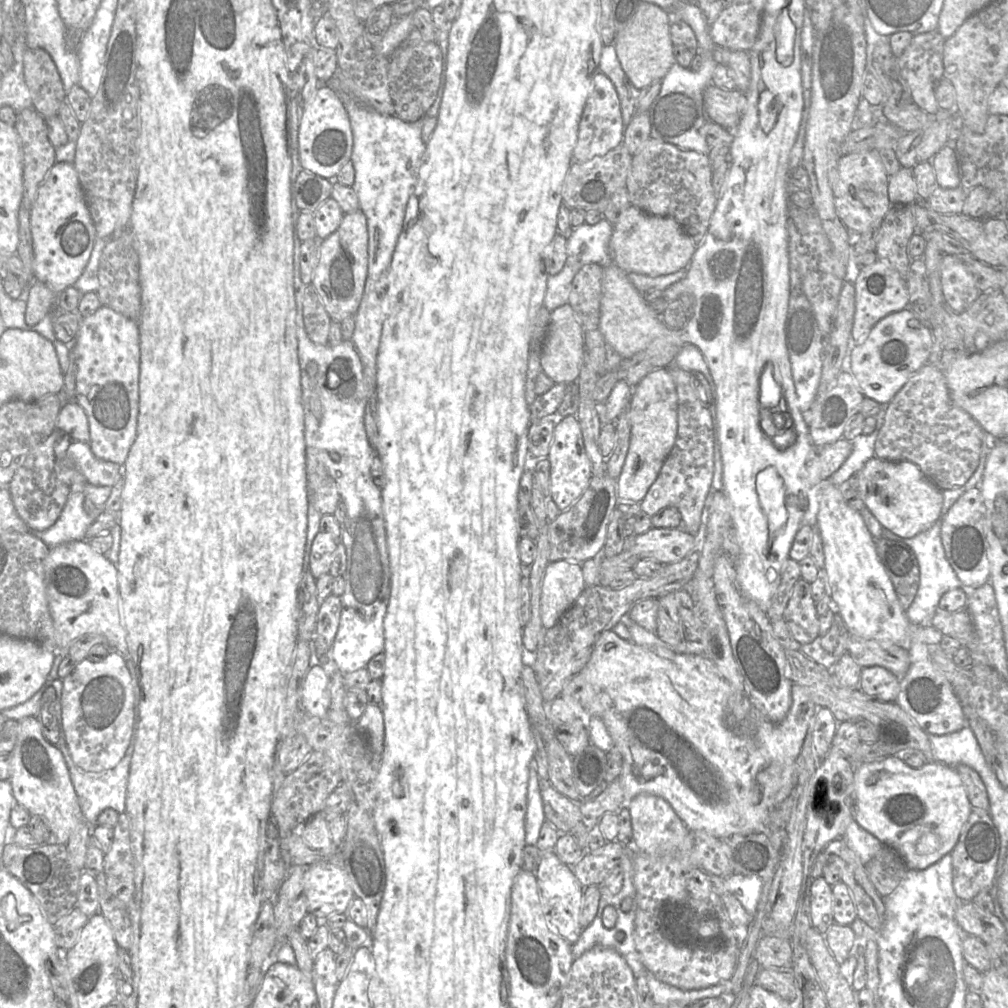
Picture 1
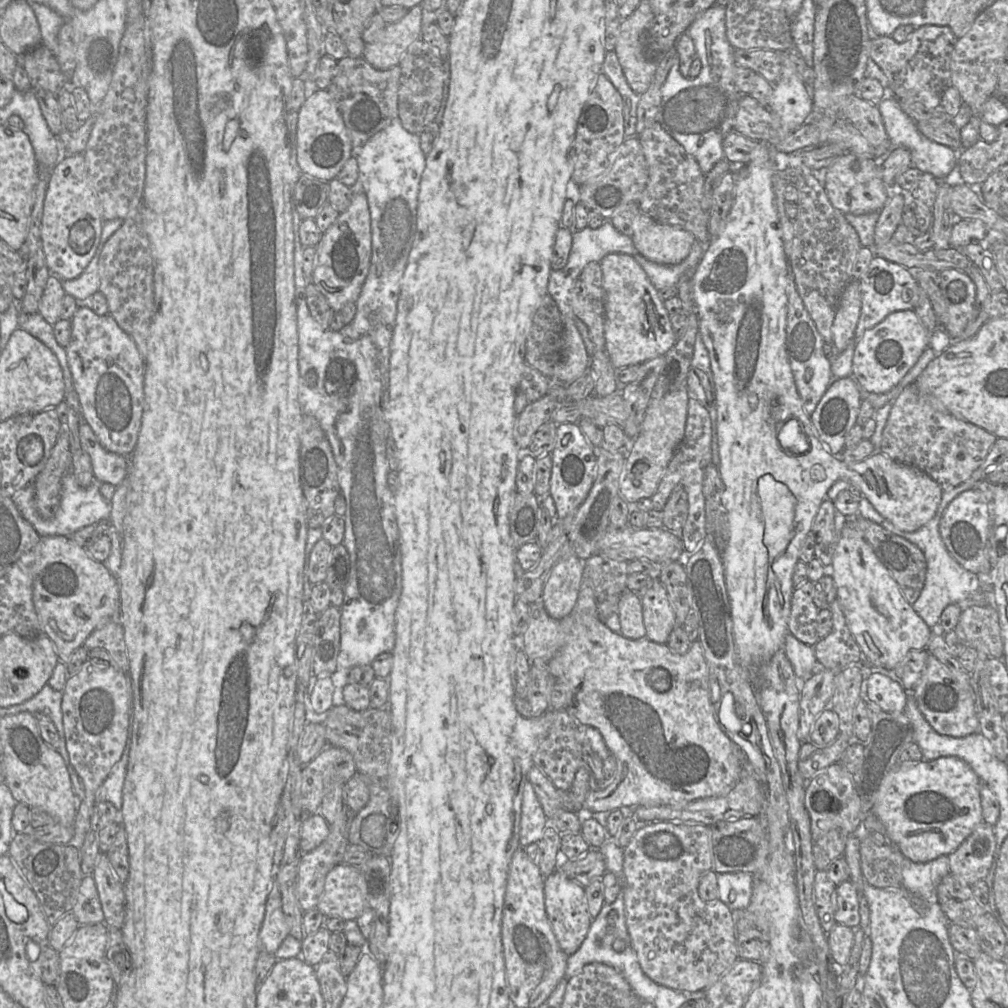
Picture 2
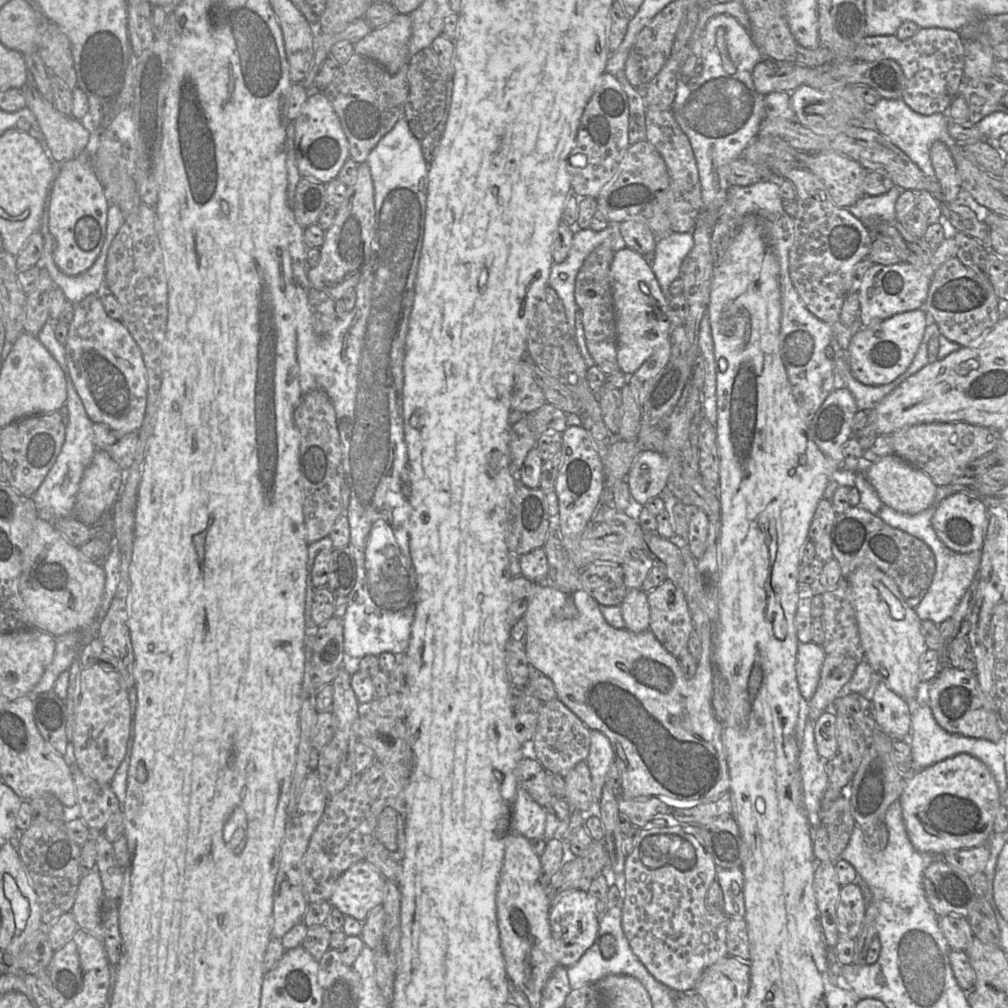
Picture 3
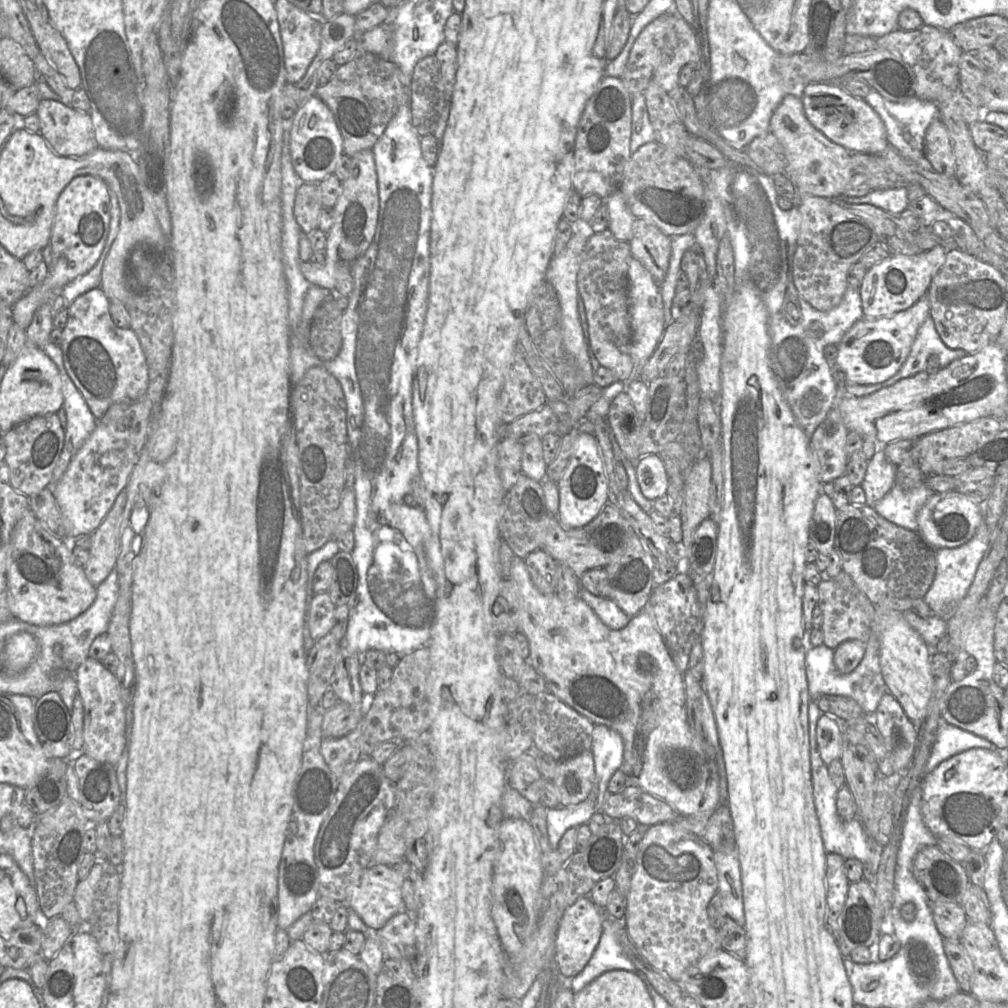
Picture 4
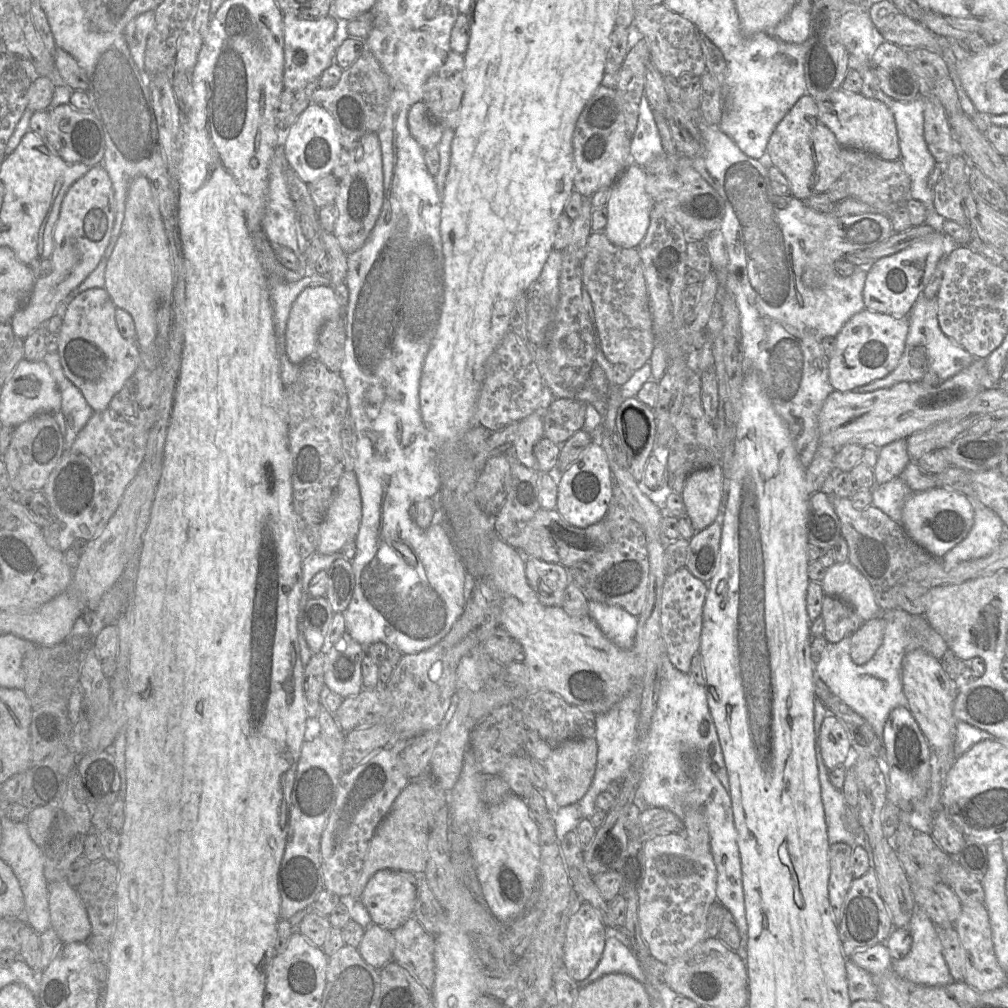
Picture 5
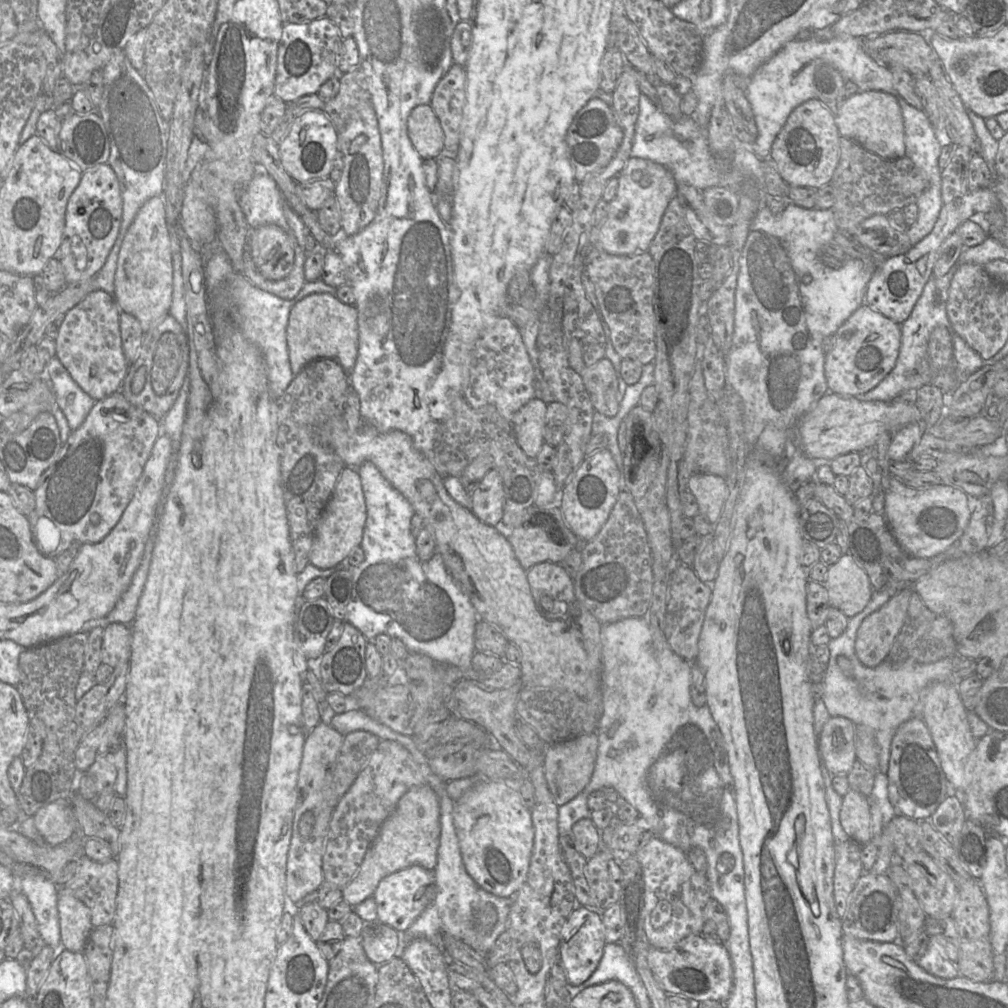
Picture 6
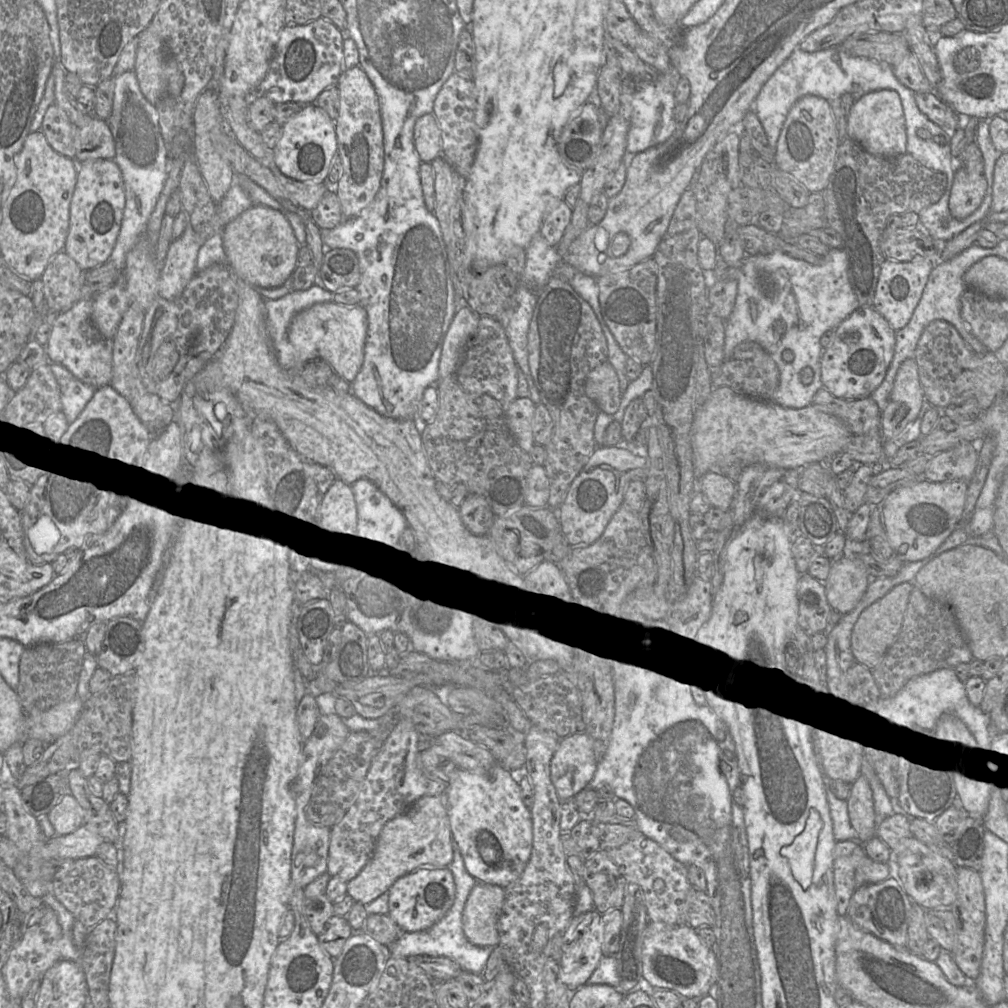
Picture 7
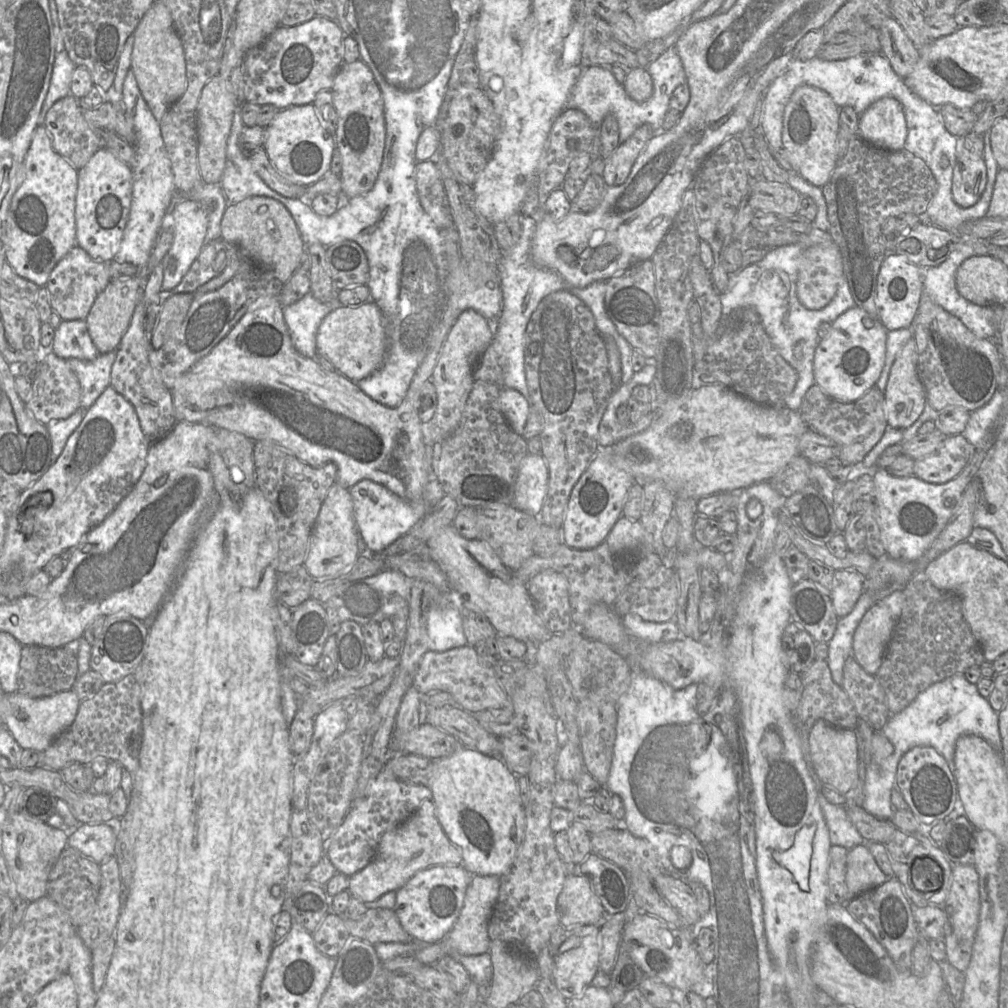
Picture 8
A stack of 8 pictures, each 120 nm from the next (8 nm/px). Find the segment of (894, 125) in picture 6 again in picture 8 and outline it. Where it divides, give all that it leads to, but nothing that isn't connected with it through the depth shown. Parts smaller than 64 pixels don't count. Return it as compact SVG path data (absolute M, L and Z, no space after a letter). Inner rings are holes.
M893 97L872 103L859 116L858 137L882 149L904 149L907 124L902 104Z

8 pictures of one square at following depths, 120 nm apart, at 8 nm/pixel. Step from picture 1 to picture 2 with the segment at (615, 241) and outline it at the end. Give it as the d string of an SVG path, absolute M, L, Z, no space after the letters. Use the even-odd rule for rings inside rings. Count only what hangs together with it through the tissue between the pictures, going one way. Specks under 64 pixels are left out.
M642 212L634 218L632 227L631 239L638 254L657 264L682 262L696 242L689 231L660 223Z

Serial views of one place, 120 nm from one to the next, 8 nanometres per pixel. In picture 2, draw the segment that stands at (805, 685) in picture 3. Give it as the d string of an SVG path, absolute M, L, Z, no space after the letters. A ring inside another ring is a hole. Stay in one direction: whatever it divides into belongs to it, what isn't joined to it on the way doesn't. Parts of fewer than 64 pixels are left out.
M790 633L785 636L784 650L800 681L806 681L816 670L821 669L814 647L801 642Z

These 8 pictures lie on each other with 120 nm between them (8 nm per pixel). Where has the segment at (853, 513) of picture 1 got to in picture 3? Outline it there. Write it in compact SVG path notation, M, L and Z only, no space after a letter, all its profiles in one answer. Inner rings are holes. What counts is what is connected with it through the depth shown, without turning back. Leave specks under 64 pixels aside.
M874 564L857 567L845 580L852 593L864 658L888 688L914 701L920 683L919 662L927 649L915 609L907 604L895 581Z

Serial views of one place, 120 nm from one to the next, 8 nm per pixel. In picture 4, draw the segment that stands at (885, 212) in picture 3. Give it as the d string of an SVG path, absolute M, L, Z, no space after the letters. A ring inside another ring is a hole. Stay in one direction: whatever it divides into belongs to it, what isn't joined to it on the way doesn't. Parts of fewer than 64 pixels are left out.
M905 186L886 190L872 190L863 197L843 197L843 200L850 204L872 205L894 216L898 216L906 210L909 204Z

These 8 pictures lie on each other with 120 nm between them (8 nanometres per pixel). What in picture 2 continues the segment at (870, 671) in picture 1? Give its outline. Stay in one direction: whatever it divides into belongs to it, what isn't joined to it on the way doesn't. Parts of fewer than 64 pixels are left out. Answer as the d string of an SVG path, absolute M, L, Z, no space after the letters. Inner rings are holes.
M874 672L866 680L867 702L887 712L904 712L907 692L903 685L890 677Z

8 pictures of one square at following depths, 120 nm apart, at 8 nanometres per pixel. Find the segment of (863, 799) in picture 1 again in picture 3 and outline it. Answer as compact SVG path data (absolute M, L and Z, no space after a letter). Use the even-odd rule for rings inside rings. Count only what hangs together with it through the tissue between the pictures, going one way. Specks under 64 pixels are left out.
M961 753L937 762L910 776L899 798L907 835L913 847L922 853L943 855L950 850L959 850L988 843L1001 798L995 778L979 759Z

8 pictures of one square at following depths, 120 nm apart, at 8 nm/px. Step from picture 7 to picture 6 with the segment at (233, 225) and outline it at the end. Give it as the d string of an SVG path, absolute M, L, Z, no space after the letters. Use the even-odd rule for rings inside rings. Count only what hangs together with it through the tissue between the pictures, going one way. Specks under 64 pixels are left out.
M276 225L251 228L248 241L253 263L266 279L283 279L292 270L294 248L282 228Z

